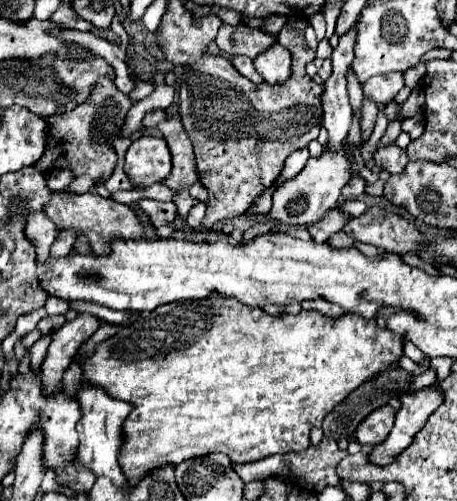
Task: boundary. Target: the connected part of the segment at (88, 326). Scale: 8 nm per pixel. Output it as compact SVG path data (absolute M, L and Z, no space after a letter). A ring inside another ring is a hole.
M78 314L76 320L66 322L52 334L50 348L42 362L44 394L58 394L62 390L62 374L70 366L82 342L86 342L100 326L100 318L92 314Z

